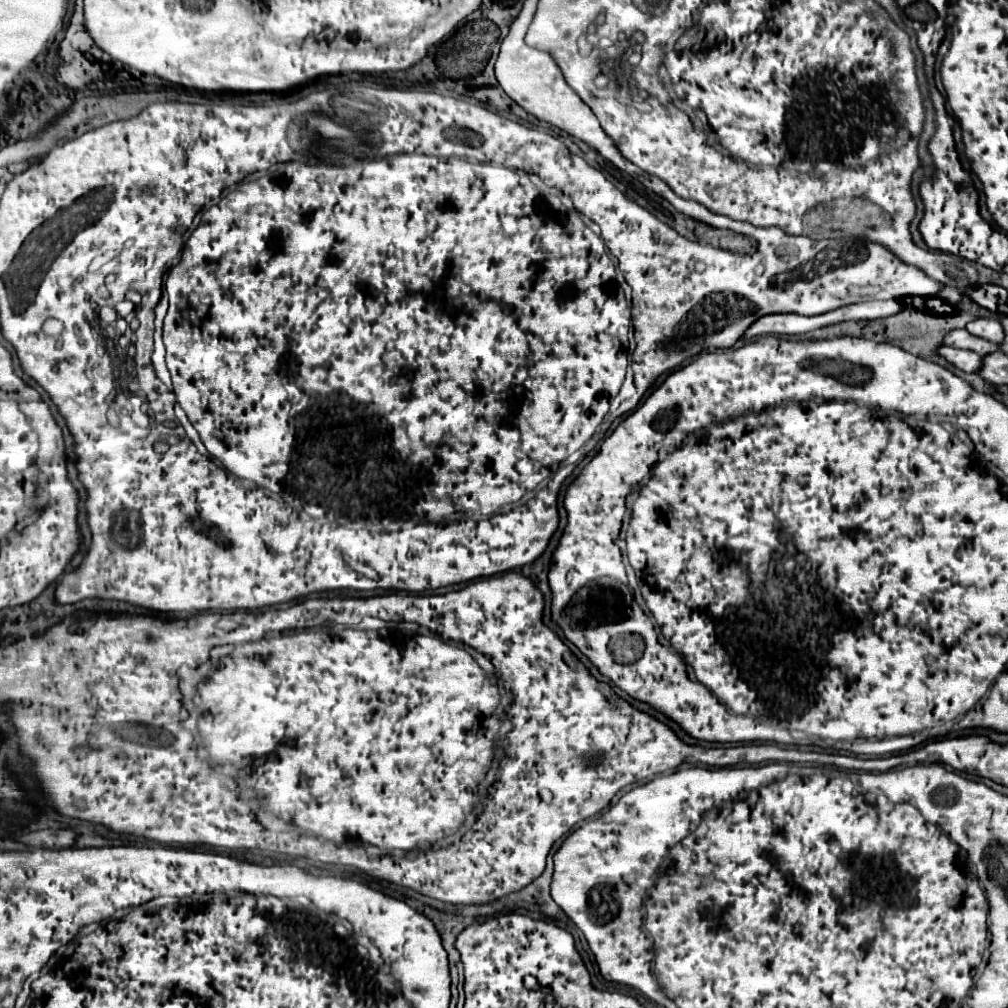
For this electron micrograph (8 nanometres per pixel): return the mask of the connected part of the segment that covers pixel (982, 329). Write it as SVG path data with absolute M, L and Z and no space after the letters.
M974 319L966 325L966 331L976 337L988 339L992 343L1002 343L1002 339L1004 339L1002 325L996 319Z

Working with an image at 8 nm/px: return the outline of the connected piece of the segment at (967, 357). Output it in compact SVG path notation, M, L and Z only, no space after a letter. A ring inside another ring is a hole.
M942 345L938 349L938 355L944 357L946 361L950 361L954 367L966 371L966 373L974 373L974 369L978 369L978 361L982 361L982 357L972 353L972 351L952 349L952 347L946 347L946 345Z

